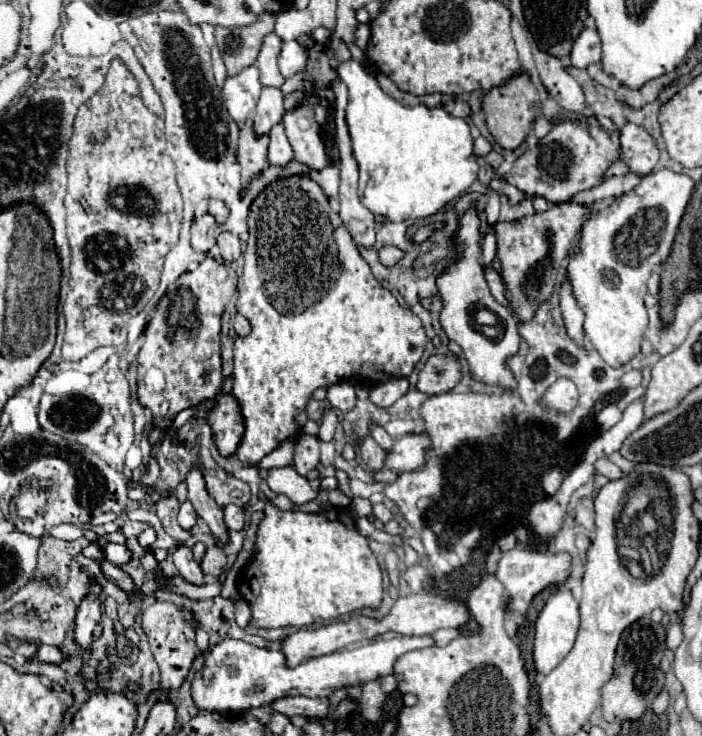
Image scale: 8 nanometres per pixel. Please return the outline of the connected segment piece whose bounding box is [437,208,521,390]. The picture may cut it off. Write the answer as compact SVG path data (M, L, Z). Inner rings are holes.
M471 208L469 212L463 214L459 236L457 236L455 242L461 244L463 256L437 278L437 286L439 286L441 298L443 298L441 326L443 326L445 334L449 336L449 340L457 342L463 348L465 360L469 364L469 374L471 374L473 380L489 384L489 386L501 386L505 390L515 390L517 388L517 380L511 374L511 370L507 368L507 358L517 354L521 336L519 336L517 320L515 320L513 312L509 308L503 308L501 304L495 302L495 298L491 296L489 286L485 282L485 272L483 272L483 266L479 264L481 244L479 244L479 218L477 218L477 210L475 208ZM481 308L491 310L499 318L499 324L495 326L495 336L493 338L489 338L481 330L481 326L477 326L477 322L473 320L475 314Z

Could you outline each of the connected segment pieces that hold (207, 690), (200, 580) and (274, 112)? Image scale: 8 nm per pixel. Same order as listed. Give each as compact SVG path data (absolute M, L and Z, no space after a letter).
M397 636L389 640L377 638L371 642L363 642L363 646L353 646L337 650L333 654L309 658L291 668L287 666L285 654L279 648L257 648L243 640L221 640L215 648L207 652L205 666L195 676L191 694L197 708L209 712L241 712L271 704L273 700L283 696L327 698L339 688L363 686L369 680L393 674L393 664L399 656L433 644L435 640L431 636Z
M179 546L175 552L173 552L173 562L179 570L179 574L189 582L189 584L195 584L195 586L201 586L205 584L205 574L201 572L201 566L195 562L191 550L187 546Z
M265 86L263 92L261 92L261 98L259 98L259 104L255 108L255 114L253 114L253 130L255 130L255 134L257 136L269 134L269 130L275 124L281 122L283 114L285 114L285 108L283 108L281 90Z

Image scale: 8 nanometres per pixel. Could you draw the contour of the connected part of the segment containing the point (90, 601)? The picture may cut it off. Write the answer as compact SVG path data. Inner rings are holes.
M99 586L89 588L89 596L81 600L81 606L75 616L75 644L85 650L101 636L101 604L99 604Z

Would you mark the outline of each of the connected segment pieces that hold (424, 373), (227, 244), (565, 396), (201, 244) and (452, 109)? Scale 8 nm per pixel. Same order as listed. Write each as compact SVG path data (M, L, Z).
M435 354L425 362L423 370L419 372L417 388L425 394L443 394L449 392L459 380L461 372L457 358L453 358L453 354Z
M223 232L217 237L220 255L225 262L233 262L241 256L241 242L237 236L230 232Z
M559 378L549 390L545 390L545 394L541 394L541 402L549 410L569 414L577 406L577 386L567 378Z
M203 214L193 226L191 226L191 246L195 252L205 254L213 250L215 246L215 234L217 234L217 222L211 214Z
M453 98L453 100L449 100L449 102L447 102L443 108L445 108L449 114L459 116L459 118L467 118L467 116L471 114L469 104L467 104L467 102L463 102L461 98Z

